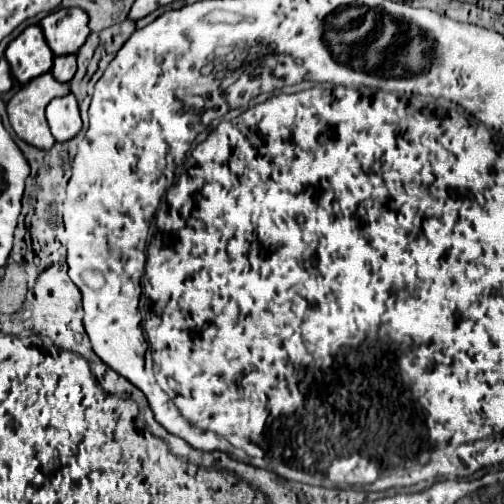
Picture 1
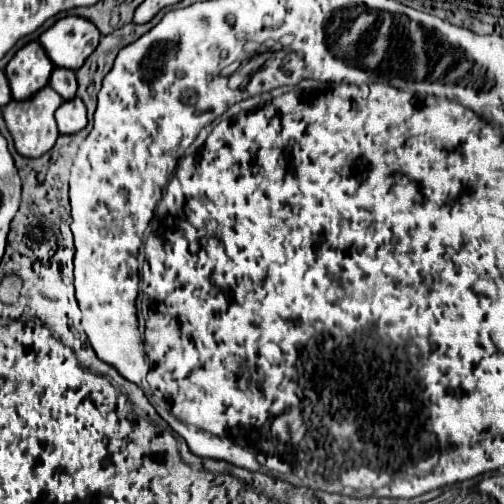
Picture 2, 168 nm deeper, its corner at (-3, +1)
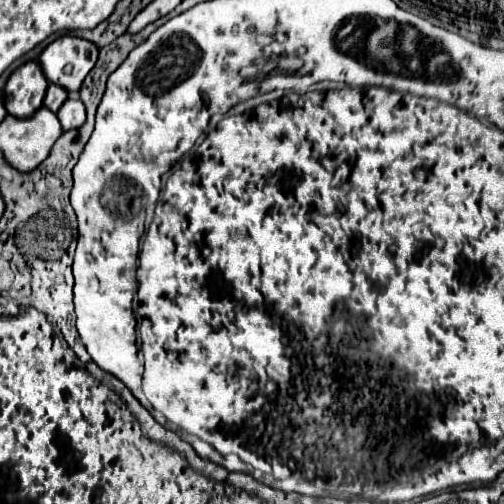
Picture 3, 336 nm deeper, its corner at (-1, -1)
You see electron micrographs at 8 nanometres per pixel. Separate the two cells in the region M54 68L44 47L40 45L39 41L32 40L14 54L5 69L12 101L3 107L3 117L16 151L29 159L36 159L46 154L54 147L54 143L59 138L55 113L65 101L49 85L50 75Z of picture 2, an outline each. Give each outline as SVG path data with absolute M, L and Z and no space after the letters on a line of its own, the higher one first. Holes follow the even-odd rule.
M32 40L25 46L22 46L22 48L14 54L12 60L8 62L5 69L5 76L9 82L12 99L27 100L28 97L36 94L38 90L45 88L49 85L50 75L54 68L52 60L48 59L48 54L46 54L44 47L40 45L39 41Z
M50 85L38 90L27 100L13 100L3 107L3 117L13 139L14 147L21 156L36 159L43 156L54 147L59 138L59 130L56 125L55 113L65 102L62 96L53 91Z

